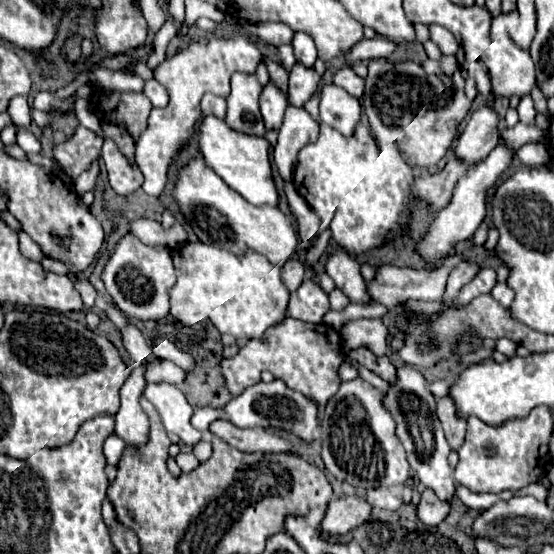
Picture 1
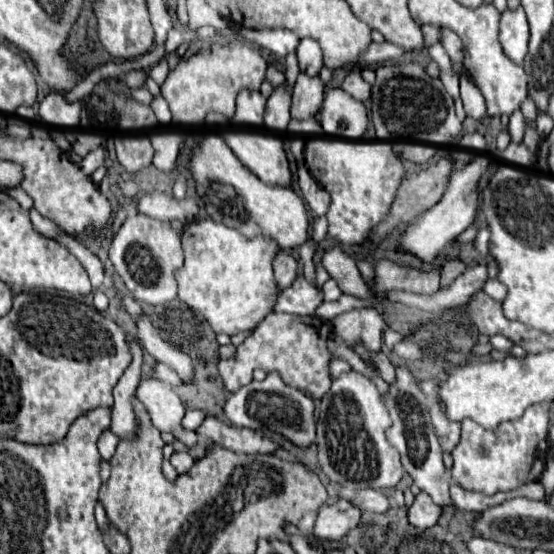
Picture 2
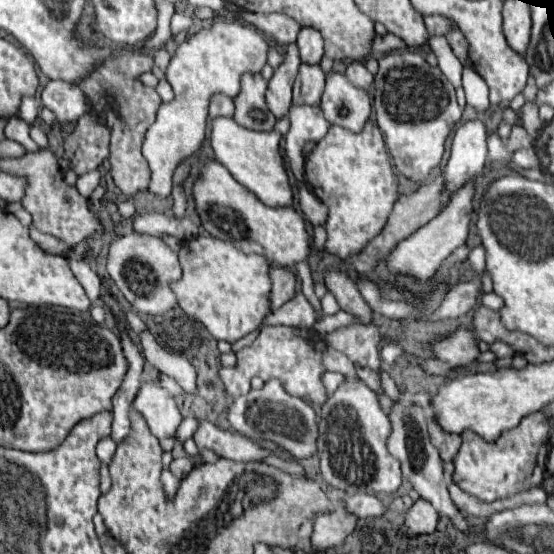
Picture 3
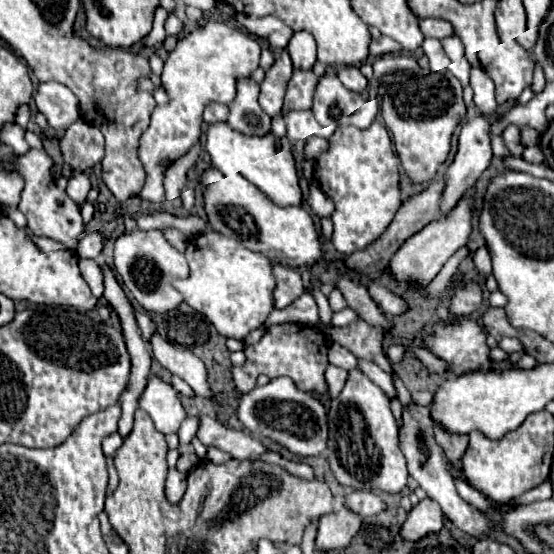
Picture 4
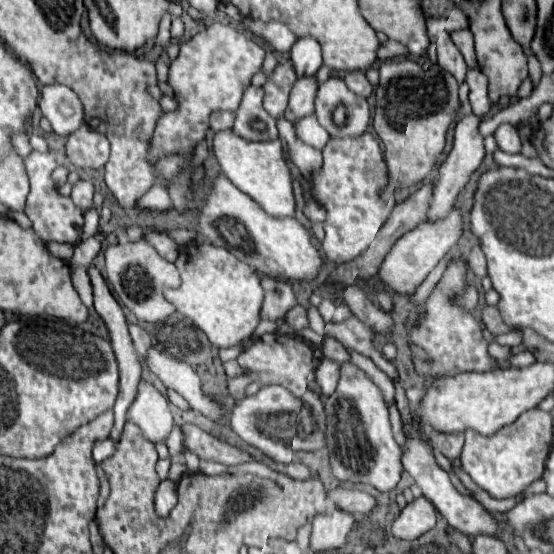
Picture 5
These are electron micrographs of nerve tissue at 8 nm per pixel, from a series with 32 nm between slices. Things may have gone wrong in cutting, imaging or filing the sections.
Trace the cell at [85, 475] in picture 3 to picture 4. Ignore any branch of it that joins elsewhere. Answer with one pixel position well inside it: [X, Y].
[26, 513]

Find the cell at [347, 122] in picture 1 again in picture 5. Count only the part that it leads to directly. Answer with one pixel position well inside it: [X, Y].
[344, 115]

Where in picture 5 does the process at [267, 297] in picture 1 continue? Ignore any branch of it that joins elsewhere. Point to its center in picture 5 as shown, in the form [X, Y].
[223, 297]

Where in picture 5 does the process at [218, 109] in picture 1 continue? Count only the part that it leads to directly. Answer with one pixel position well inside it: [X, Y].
[220, 121]

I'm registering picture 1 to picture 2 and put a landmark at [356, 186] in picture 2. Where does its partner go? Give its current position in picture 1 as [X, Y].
[361, 192]

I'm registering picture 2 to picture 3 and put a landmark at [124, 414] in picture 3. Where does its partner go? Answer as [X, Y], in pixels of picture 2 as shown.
[125, 406]

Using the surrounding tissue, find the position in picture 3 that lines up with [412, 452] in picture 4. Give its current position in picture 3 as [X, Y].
[405, 455]

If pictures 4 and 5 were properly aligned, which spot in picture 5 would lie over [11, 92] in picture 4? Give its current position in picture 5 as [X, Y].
[16, 96]

